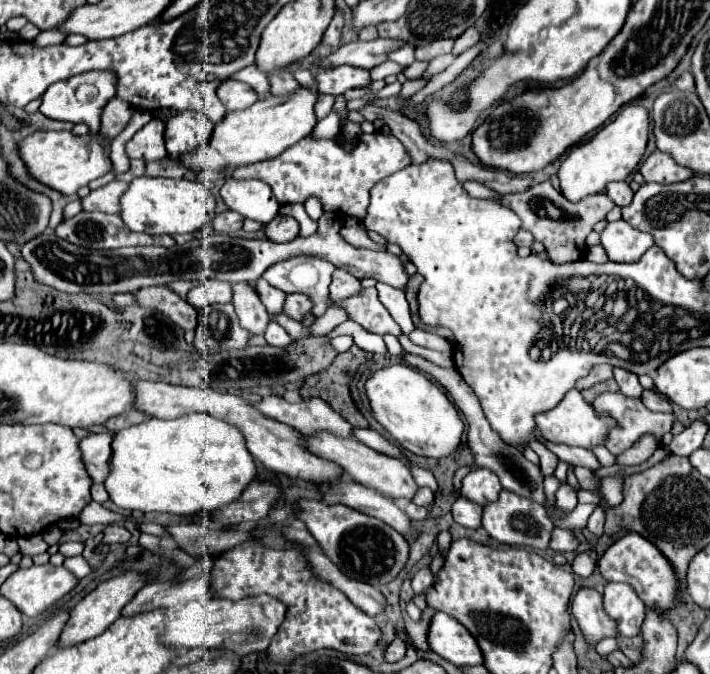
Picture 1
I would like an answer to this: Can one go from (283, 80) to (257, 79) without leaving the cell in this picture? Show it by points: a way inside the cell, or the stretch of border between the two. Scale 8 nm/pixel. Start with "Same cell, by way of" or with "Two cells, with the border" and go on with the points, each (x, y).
Two cells, with the border (268, 74), (271, 95)

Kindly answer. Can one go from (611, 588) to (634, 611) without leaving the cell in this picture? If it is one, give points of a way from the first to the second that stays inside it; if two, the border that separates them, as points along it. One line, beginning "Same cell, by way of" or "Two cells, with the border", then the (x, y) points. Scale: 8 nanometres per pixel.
Same cell, by way of (628, 593), (635, 605)

